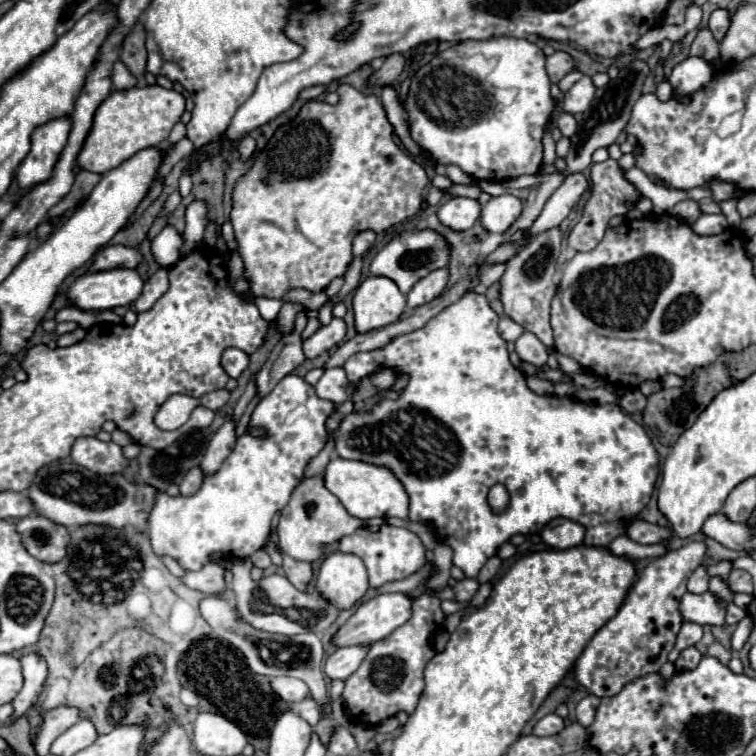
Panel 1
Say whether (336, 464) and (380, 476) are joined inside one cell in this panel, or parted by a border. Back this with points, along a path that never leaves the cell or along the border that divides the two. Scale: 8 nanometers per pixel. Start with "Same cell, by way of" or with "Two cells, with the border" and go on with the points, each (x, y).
Same cell, by way of (358, 470)

